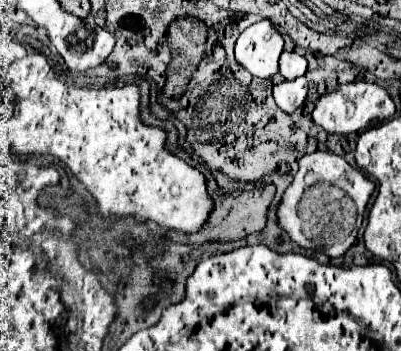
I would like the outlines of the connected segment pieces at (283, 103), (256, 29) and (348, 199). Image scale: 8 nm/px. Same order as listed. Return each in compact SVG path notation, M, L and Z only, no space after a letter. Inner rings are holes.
M305 78L285 80L273 88L273 96L275 96L277 106L283 112L293 114L299 106L303 106L303 102L307 98L307 80Z
M259 20L245 28L235 44L237 62L257 78L271 78L279 72L283 36L269 20Z
M329 150L307 154L299 160L299 172L283 194L279 204L279 224L299 246L319 250L329 258L339 258L357 240L357 228L361 228L373 190L375 182L347 164L341 156ZM319 182L329 184L329 188Z

